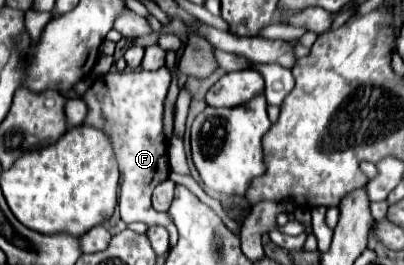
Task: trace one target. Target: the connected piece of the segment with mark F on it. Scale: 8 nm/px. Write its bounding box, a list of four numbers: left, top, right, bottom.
[81,67,177,245]

